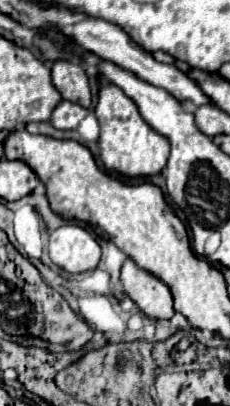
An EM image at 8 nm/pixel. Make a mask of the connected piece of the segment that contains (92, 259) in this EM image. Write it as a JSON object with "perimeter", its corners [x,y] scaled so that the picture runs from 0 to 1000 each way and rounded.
{"perimeter":[[[278,554],[217,579],[217,638],[296,672],[365,672],[426,658],[443,613],[348,554]]]}

